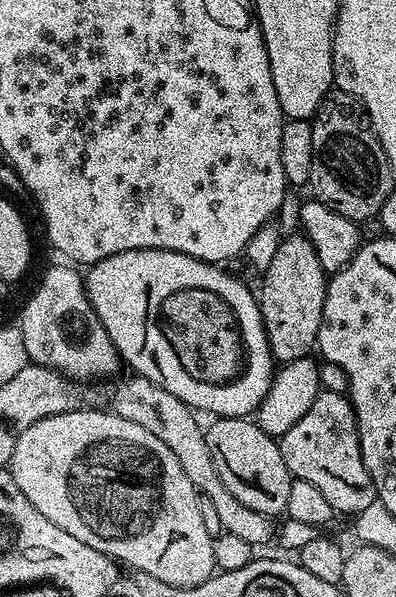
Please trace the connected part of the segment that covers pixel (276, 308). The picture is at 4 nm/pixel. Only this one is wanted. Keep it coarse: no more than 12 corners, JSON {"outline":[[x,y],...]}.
{"outline":[[306,234],[257,286],[271,357],[316,349],[328,277]]}

